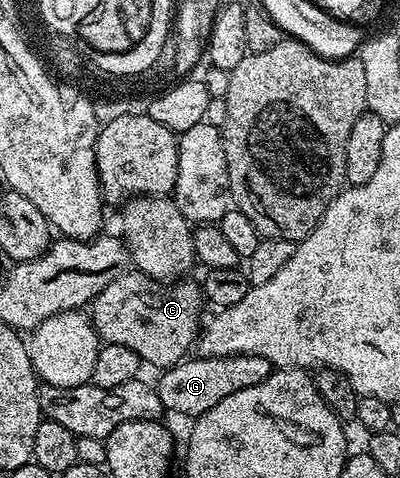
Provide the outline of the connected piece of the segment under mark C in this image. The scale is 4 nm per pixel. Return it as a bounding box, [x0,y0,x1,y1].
[91,270,205,370]

